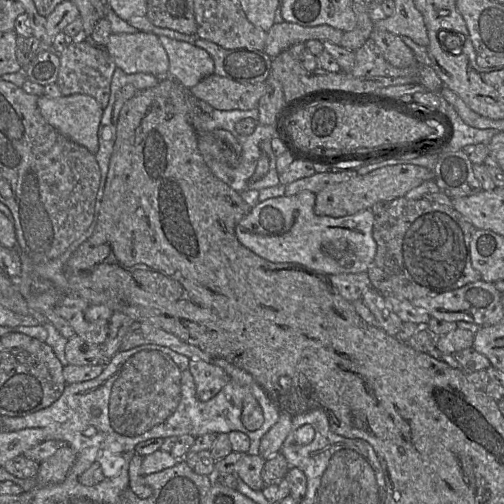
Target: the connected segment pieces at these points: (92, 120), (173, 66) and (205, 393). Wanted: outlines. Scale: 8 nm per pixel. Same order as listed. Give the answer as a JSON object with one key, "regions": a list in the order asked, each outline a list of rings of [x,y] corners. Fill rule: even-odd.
{"regions":[[[[73,94],[50,98],[45,95],[37,100],[41,115],[52,127],[71,141],[84,146],[92,154],[99,150],[98,129],[104,109],[92,96],[85,94]]],[[[163,35],[158,37],[169,58],[168,76],[186,88],[214,74],[214,61],[204,49]]],[[[190,359],[189,370],[200,401],[210,400],[230,381],[229,375],[221,367],[201,359]]]]}

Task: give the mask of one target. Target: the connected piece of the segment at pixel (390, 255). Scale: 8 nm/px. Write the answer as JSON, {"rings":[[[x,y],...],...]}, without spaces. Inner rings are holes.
{"rings":[[[405,197],[391,201],[390,206],[375,216],[373,238],[377,245],[373,262],[367,270],[371,288],[384,297],[412,301],[436,296],[481,280],[470,260],[470,241],[475,228],[452,206],[427,201],[424,198],[409,200]]]}

